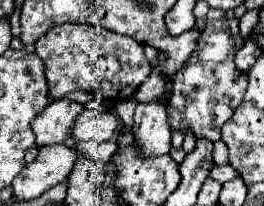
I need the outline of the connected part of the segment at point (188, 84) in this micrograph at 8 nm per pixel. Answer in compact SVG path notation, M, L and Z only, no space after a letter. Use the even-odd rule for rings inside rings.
M216 19L208 21L198 39L198 49L186 61L186 65L172 77L174 93L170 99L170 127L192 129L196 139L206 137L210 141L220 139L222 125L232 117L232 111L242 103L248 77L242 75L234 65L234 53L242 47L244 39L238 33L238 19Z

